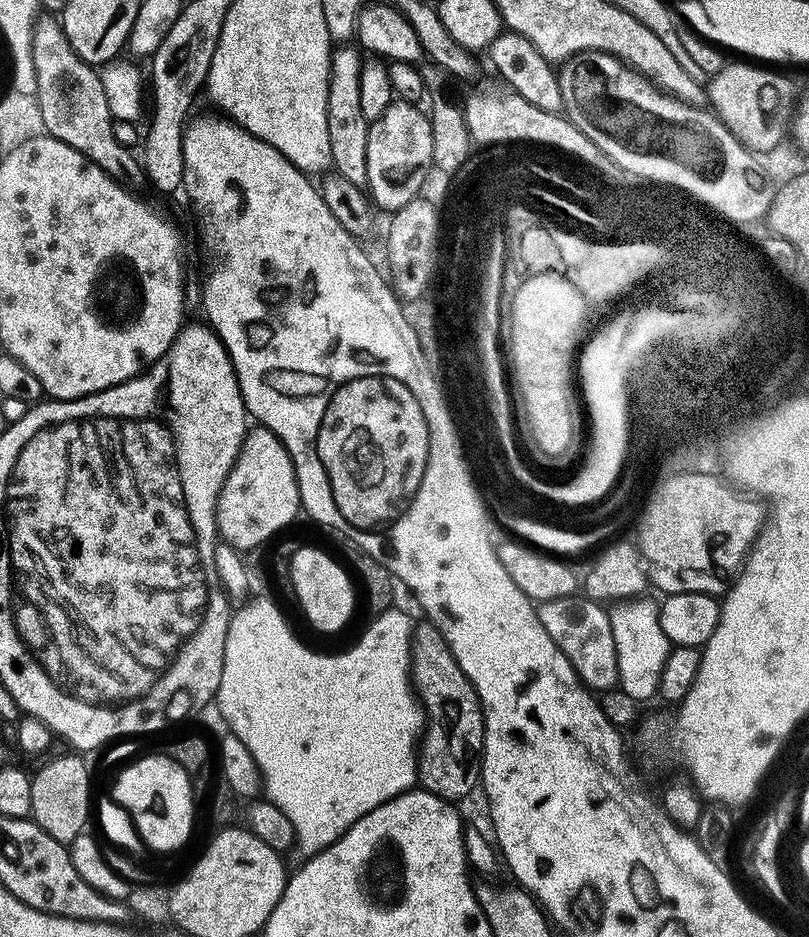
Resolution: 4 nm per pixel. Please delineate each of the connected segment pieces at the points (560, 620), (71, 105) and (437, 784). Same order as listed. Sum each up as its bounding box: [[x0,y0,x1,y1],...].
[[537,594,619,691],[31,15,146,188],[410,623,484,802]]

